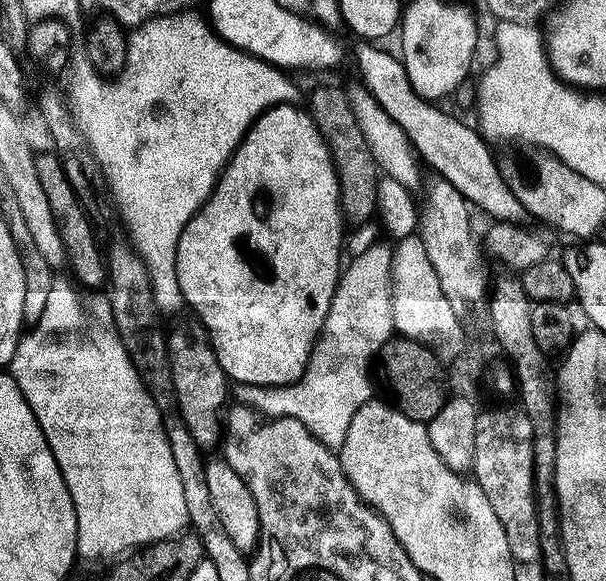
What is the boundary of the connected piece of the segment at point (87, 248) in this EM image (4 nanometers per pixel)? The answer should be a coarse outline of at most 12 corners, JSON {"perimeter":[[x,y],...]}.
{"perimeter":[[56,153],[35,161],[74,279],[108,283],[95,224]]}

